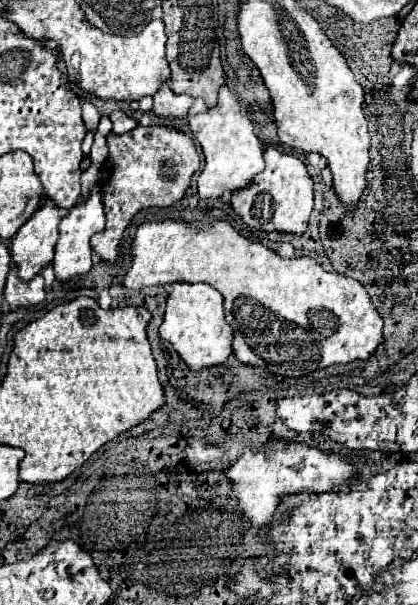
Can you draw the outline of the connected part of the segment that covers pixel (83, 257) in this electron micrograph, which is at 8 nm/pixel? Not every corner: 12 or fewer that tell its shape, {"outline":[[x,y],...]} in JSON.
{"outline":[[100,189],[60,221],[58,281],[92,267],[90,239],[104,231]]}

